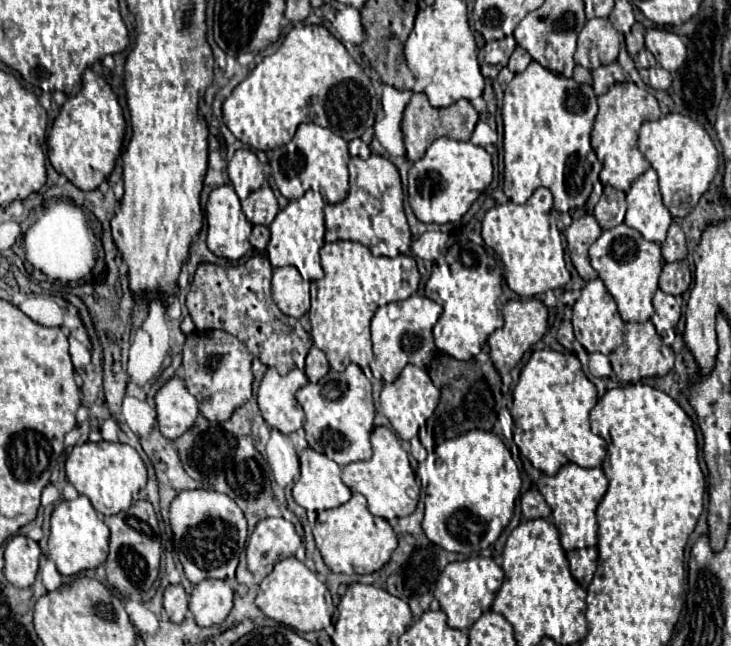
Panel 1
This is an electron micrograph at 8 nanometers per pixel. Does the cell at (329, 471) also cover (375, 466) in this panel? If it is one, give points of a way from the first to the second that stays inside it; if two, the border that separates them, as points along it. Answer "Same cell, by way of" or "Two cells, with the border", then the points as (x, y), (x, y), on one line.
Two cells, with the border (343, 468), (341, 476), (342, 481), (344, 482), (344, 485), (346, 485), (346, 487), (348, 487), (348, 489), (350, 489), (350, 491), (352, 492)

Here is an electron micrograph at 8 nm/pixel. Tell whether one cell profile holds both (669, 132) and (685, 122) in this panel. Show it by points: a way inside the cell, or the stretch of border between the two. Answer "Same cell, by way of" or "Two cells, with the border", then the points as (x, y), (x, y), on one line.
Same cell, by way of (678, 125)

